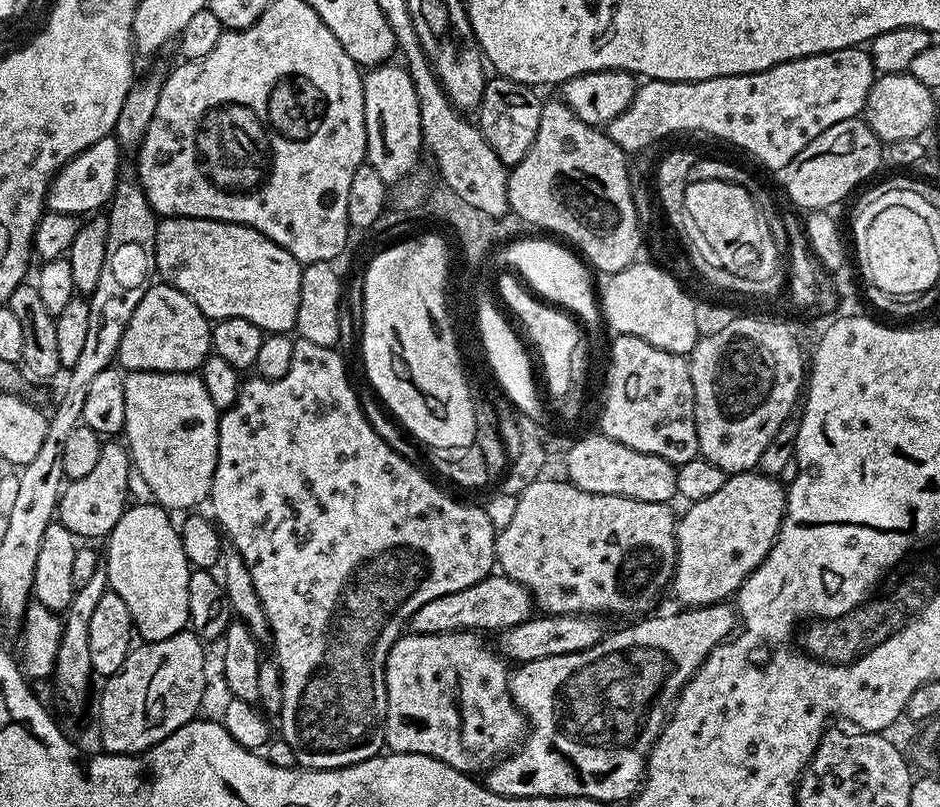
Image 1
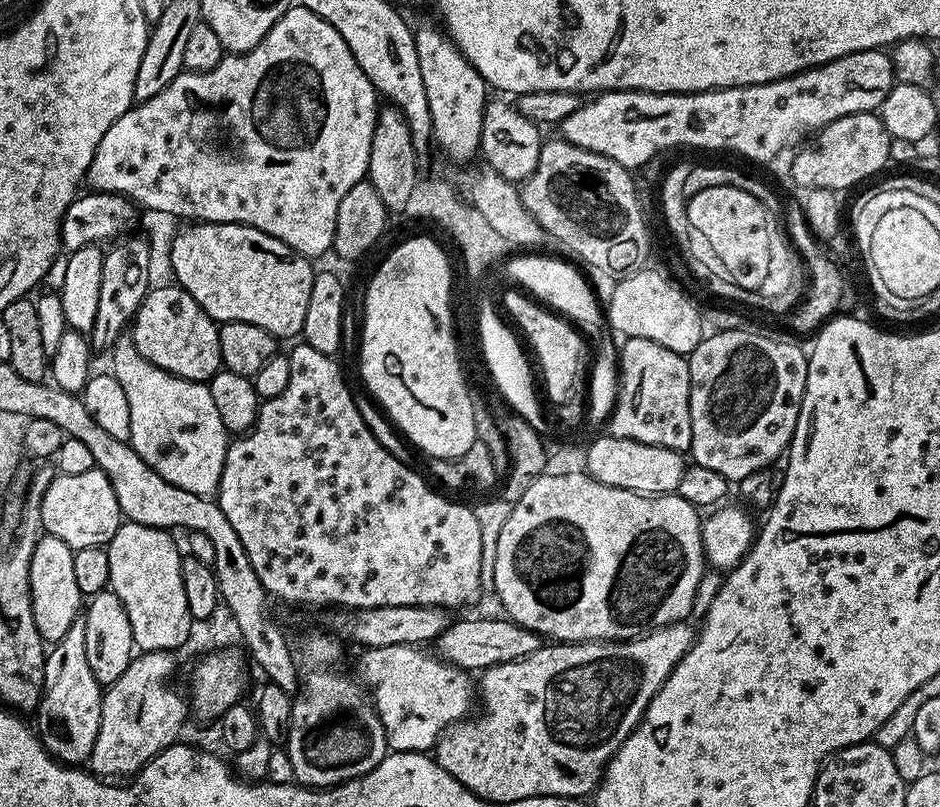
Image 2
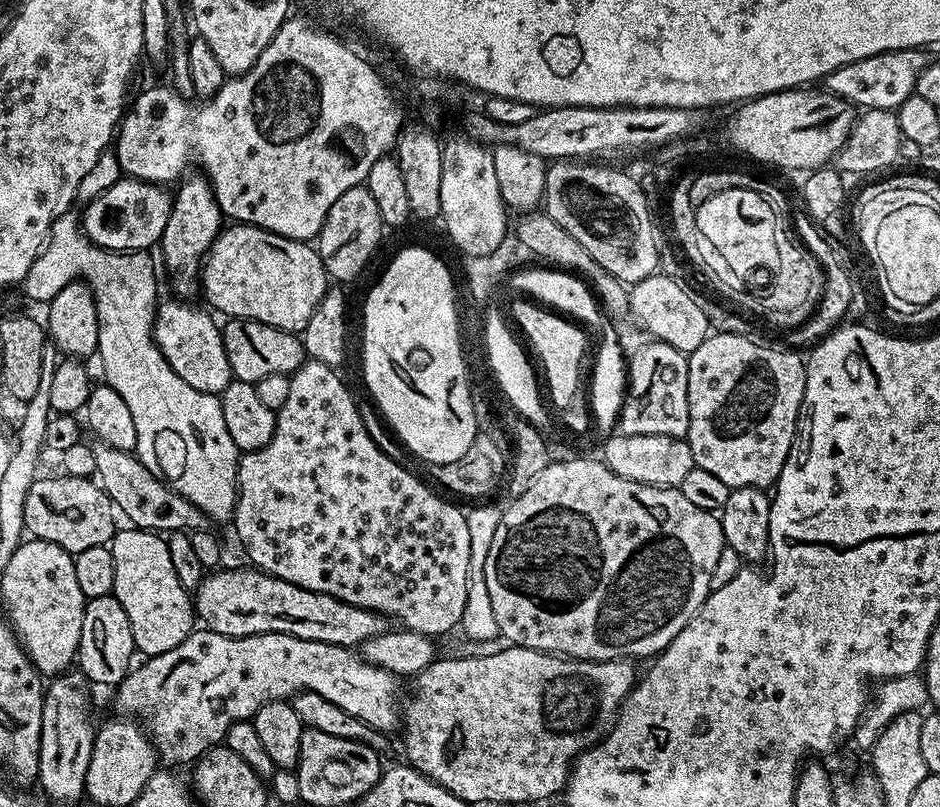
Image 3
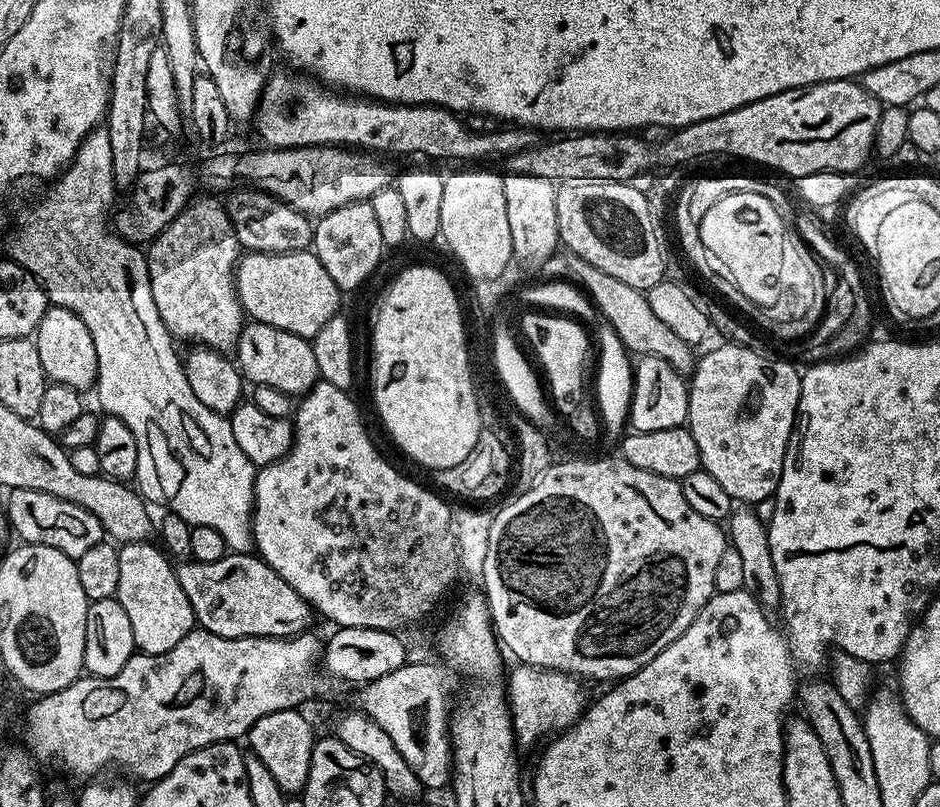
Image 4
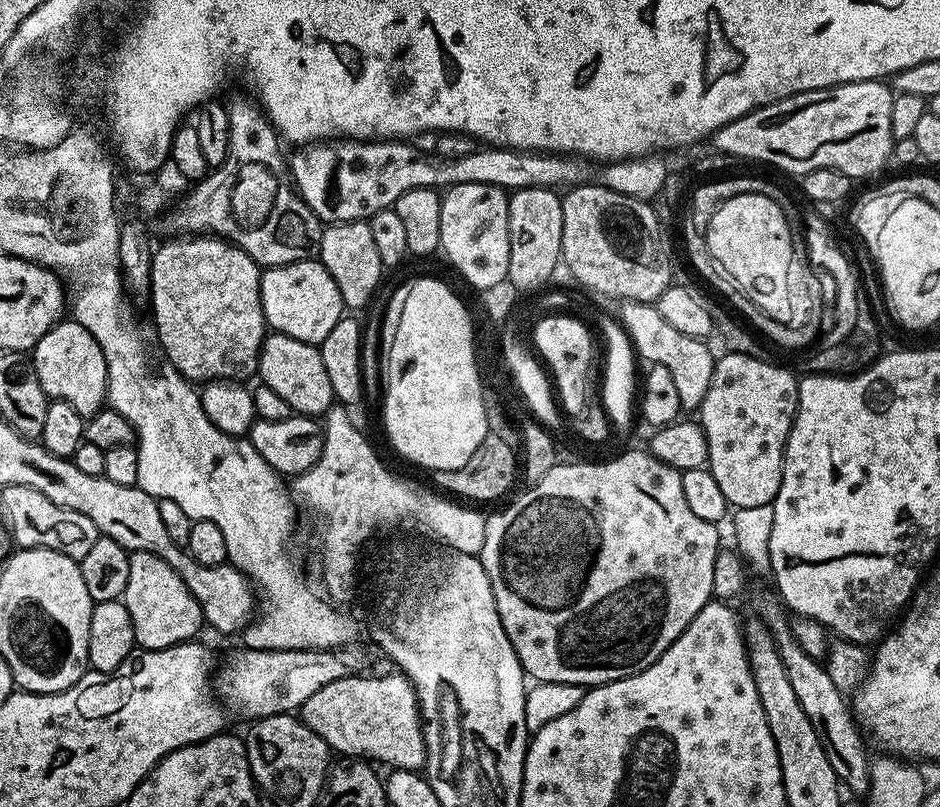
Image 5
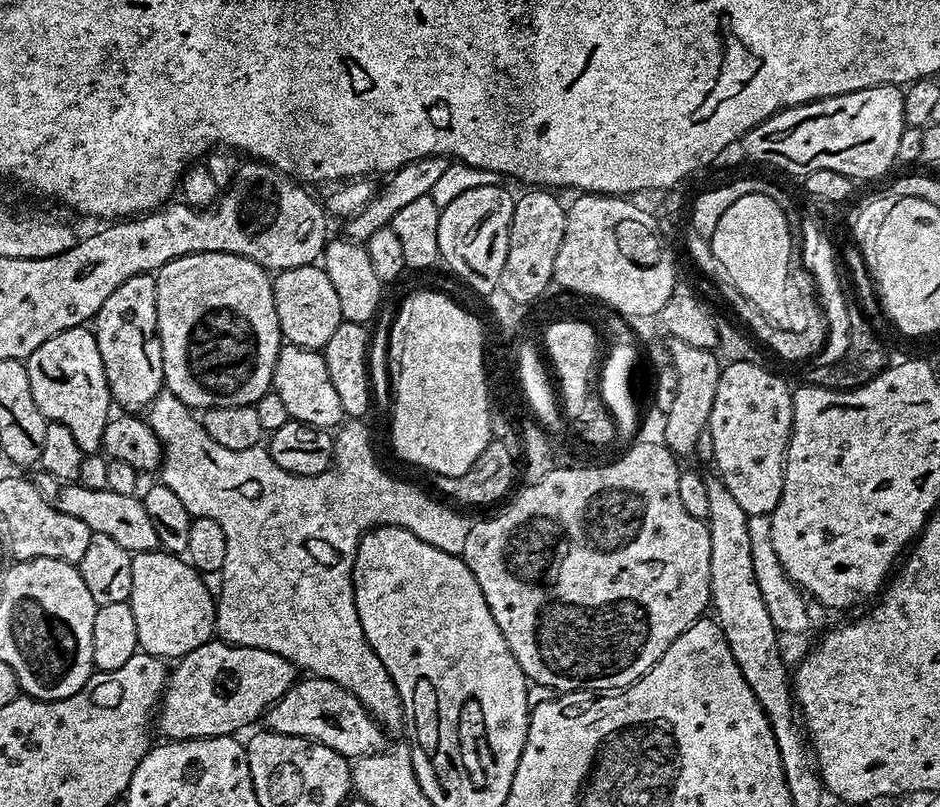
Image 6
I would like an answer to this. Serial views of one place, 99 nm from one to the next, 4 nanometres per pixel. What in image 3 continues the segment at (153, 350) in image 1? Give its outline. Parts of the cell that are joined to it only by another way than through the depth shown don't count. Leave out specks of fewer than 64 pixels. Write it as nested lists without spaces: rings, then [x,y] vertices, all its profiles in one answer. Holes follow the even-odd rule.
[[[168,300],[156,309],[156,322],[152,325],[152,337],[156,339],[158,350],[170,362],[174,374],[186,382],[186,386],[194,386],[194,390],[205,392],[211,396],[220,396],[234,377],[230,370],[230,358],[226,358],[226,346],[221,325],[215,324],[206,313],[192,302],[175,304]]]

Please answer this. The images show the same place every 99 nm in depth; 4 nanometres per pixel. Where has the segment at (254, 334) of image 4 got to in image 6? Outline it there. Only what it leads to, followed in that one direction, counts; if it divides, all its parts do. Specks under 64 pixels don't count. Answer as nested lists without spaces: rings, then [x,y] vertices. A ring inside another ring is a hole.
[[[285,343],[274,366],[272,391],[278,394],[278,398],[282,398],[289,417],[298,422],[332,430],[346,419],[342,402],[334,390],[334,382],[330,382],[330,370],[326,370],[323,351]]]

